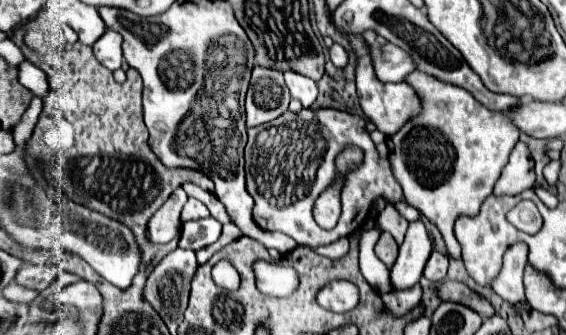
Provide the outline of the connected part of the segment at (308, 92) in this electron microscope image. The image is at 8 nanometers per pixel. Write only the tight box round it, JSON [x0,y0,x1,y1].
[284,71,318,109]

